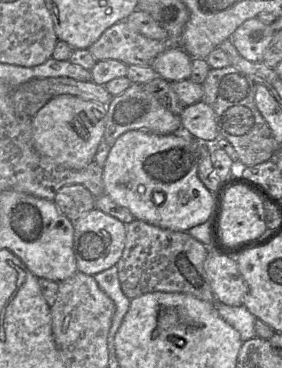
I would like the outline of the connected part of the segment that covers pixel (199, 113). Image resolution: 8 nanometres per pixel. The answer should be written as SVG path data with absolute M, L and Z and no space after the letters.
M204 101L185 107L180 114L182 129L199 141L214 141L219 135L215 113Z

